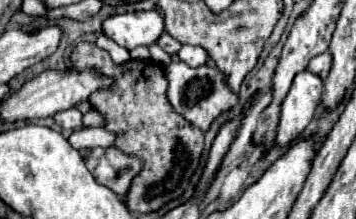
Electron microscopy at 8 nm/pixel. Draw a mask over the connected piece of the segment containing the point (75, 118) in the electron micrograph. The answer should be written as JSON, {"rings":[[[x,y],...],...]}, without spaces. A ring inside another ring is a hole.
{"rings":[[[67,109],[67,111],[61,111],[55,115],[55,121],[63,127],[63,129],[79,129],[83,123],[81,123],[81,113],[77,109]]]}

